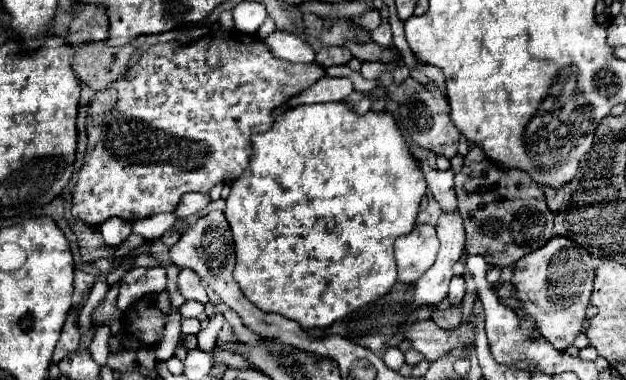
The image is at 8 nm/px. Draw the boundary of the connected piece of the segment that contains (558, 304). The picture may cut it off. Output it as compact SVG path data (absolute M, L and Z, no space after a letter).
M554 236L544 248L522 256L514 264L512 284L516 288L516 298L522 302L522 308L514 312L520 318L534 318L534 334L546 338L556 350L564 352L582 332L582 322L592 296L594 270L594 258L588 250L578 248L570 238Z

